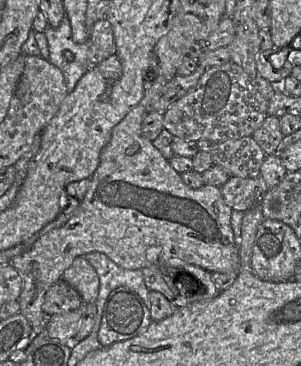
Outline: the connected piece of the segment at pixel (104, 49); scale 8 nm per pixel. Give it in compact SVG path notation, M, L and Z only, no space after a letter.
M107 19L96 20L88 40L89 69L116 54L113 28Z

